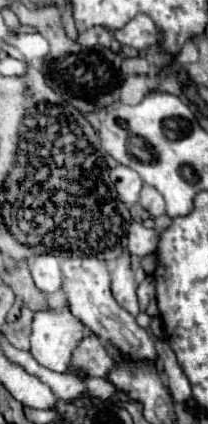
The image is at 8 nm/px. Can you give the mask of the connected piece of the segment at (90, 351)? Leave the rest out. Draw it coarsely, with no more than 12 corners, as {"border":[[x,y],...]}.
{"border":[[95,335],[73,351],[71,365],[89,377],[107,377],[113,359]]}

